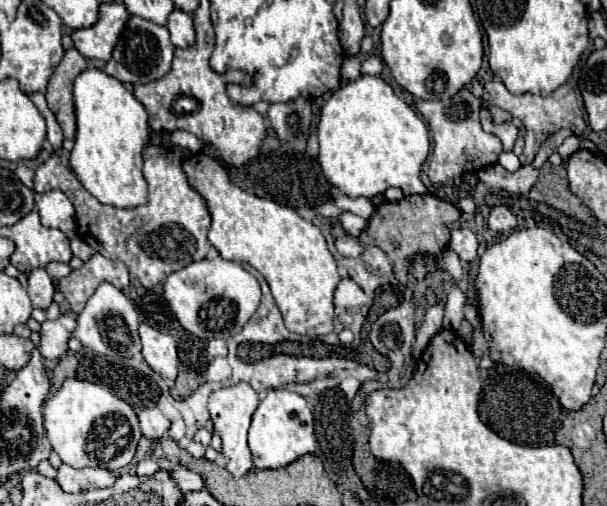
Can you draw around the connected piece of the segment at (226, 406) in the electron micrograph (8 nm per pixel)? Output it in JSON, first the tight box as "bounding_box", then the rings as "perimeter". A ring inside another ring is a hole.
{"bounding_box":[208,382,260,478],"perimeter":[[[240,382],[236,386],[220,388],[208,400],[208,410],[210,410],[210,418],[214,422],[214,432],[220,434],[220,438],[222,438],[222,456],[226,460],[226,468],[236,478],[244,476],[254,466],[252,464],[252,454],[250,454],[250,448],[248,448],[247,433],[250,418],[256,410],[258,402],[260,402],[258,394],[254,392],[254,388],[248,382]]]}

